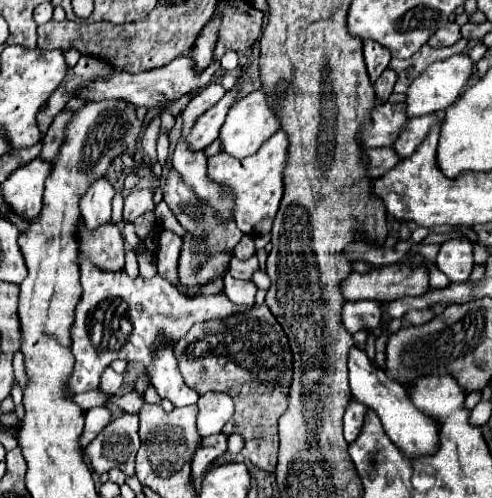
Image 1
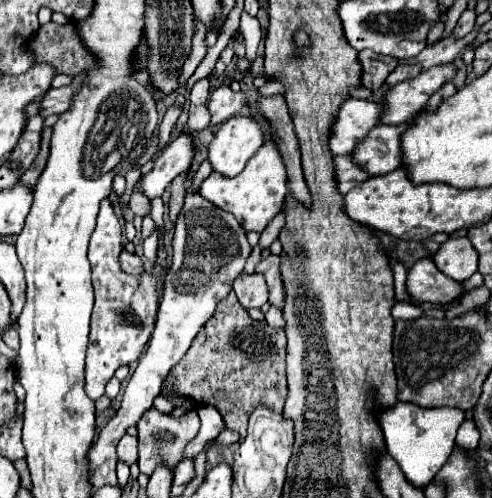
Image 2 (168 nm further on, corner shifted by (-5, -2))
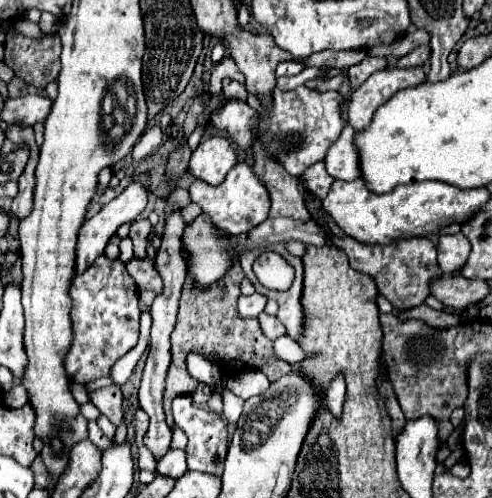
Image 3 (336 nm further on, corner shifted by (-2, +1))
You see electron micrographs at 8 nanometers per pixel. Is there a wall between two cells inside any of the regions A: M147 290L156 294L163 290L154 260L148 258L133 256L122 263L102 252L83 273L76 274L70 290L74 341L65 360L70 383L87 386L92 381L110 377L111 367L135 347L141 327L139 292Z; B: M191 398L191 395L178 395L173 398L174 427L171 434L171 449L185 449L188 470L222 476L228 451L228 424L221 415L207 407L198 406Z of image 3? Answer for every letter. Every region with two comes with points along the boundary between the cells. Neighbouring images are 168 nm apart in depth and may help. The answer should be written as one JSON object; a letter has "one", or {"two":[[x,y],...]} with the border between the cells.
{"A":{"two":[[124,263],[123,267],[140,290]]},"B":{"two":[[174,424],[187,437],[188,441],[185,449]]}}

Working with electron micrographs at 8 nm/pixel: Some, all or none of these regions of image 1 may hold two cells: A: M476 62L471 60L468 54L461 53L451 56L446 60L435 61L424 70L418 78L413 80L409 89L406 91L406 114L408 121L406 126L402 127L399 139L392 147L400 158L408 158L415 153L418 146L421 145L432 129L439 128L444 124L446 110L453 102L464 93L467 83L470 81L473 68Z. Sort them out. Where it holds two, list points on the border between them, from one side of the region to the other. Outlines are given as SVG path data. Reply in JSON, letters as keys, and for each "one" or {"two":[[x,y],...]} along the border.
{"A":{"two":[[443,111],[439,110],[425,115],[408,117]]}}

